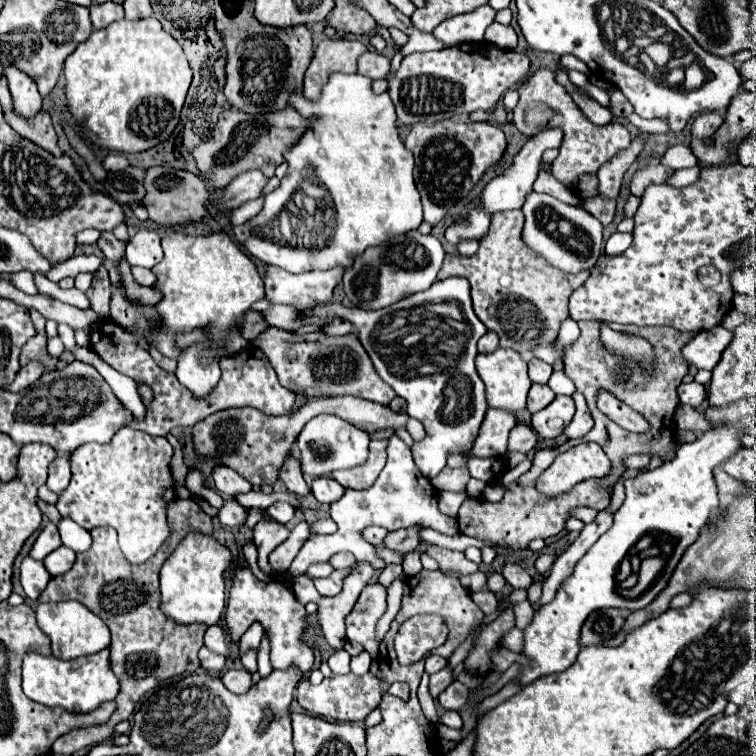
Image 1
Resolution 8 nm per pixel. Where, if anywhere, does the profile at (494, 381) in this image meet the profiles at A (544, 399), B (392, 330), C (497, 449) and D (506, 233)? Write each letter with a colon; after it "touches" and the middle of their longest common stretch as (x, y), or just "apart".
A: touches (527, 394)
B: touches (481, 381)
C: touches (503, 409)
D: touches (513, 349)

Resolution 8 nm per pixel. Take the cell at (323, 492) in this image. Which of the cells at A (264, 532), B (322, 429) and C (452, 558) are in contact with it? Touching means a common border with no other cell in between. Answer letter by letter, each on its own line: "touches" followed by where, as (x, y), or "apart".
A: apart
B: touches (322, 475)
C: apart

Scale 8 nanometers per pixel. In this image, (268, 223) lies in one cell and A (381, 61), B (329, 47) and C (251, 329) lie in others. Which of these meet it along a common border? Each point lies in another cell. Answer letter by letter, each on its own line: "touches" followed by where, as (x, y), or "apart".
A: touches (364, 75)
B: touches (326, 83)
C: apart

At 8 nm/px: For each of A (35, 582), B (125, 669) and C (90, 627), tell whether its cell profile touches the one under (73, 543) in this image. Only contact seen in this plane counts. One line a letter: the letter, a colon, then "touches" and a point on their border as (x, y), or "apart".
A: apart
B: touches (90, 545)
C: apart

